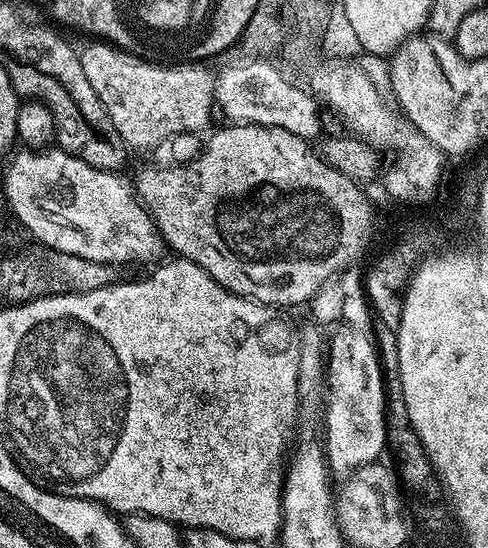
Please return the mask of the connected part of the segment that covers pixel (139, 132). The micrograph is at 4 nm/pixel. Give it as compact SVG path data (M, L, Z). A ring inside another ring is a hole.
M92 40L89 43L85 50L79 51L82 69L86 72L86 80L90 80L90 88L98 92L98 100L102 100L118 136L122 136L125 147L137 146L138 149L144 150L147 146L156 146L159 142L174 137L175 134L200 130L207 124L212 112L214 114L214 74L193 70L190 64L182 65L179 70L176 64L148 62L103 40Z

